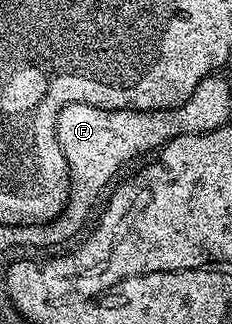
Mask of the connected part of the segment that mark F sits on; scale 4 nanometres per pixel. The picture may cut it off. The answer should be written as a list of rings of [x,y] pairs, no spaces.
[[[86,106],[61,109],[61,120],[57,123],[57,135],[60,138],[65,164],[70,175],[72,192],[69,201],[62,209],[67,215],[69,209],[85,205],[101,185],[105,177],[117,169],[117,165],[153,165],[153,140],[147,139],[147,129],[133,129],[133,125],[147,125],[141,118],[141,111],[111,110],[98,111]]]

